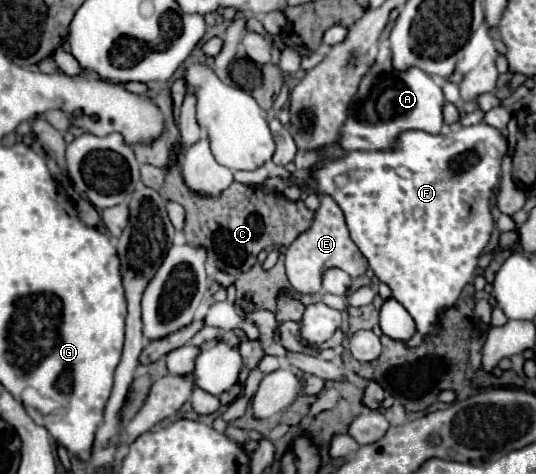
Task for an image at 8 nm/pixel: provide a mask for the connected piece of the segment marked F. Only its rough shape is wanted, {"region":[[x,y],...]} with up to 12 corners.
{"region":[[405,131],[313,175],[427,335],[493,231],[507,135]]}

